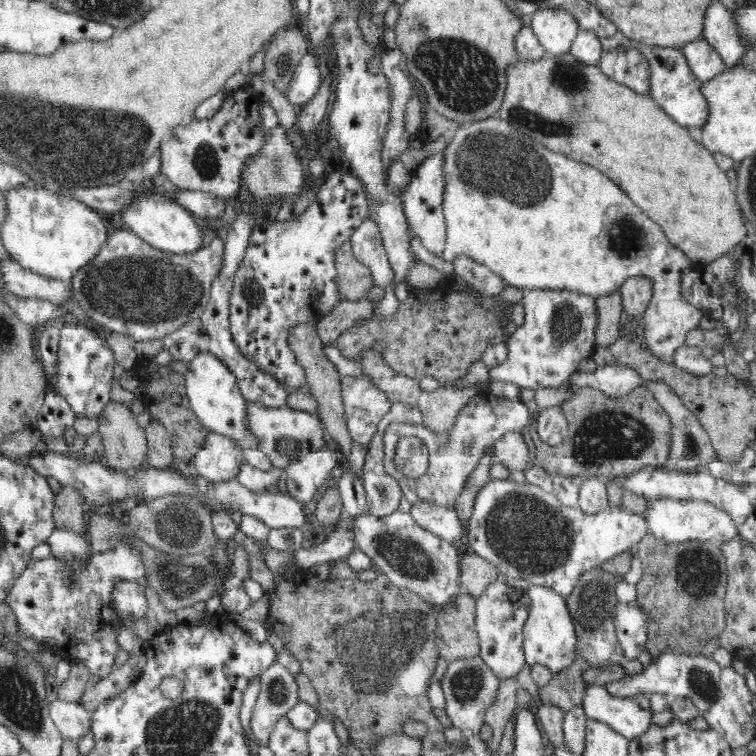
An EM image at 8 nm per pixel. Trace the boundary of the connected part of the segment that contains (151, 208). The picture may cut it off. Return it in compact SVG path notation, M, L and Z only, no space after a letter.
M159 194L150 196L136 196L137 200L128 208L128 211L120 212L124 227L134 231L142 240L156 248L160 255L201 251L204 248L204 230L194 220L194 215L184 208L176 205Z

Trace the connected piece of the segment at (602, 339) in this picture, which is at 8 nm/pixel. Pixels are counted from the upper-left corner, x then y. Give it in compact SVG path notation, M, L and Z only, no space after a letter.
M619 291L610 296L595 299L597 315L593 328L596 345L608 346L619 338L620 323L623 321L623 310Z

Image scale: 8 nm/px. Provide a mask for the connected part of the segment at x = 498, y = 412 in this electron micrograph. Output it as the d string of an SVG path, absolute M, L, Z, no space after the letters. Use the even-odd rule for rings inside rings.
M490 390L478 393L470 398L466 406L454 418L454 424L446 432L437 432L428 426L419 425L411 428L408 422L390 424L383 442L385 445L386 471L399 483L403 497L410 504L417 501L429 501L445 507L456 507L458 498L465 488L466 482L478 468L484 456L490 455L495 443L509 433L526 435L530 424L530 408L521 401L499 398ZM405 437L420 438L429 451L429 464L423 476L409 478L396 465L396 450L399 441Z

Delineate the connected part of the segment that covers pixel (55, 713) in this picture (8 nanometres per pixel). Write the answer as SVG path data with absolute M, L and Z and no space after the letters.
M56 698L48 706L49 715L64 739L78 742L90 730L91 714L79 702Z

